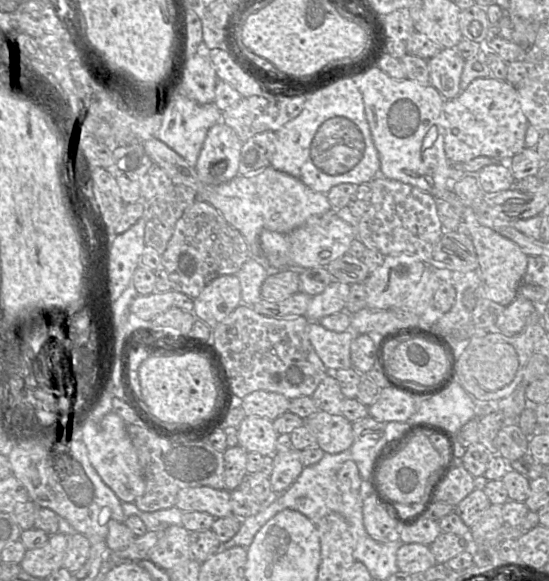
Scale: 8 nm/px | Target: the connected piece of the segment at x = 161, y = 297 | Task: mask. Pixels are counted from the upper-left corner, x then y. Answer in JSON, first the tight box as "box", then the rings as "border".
{"box":[131,292,194,321],"border":[[[153,292],[149,295],[138,295],[131,304],[131,312],[143,321],[151,321],[170,308],[193,312],[194,299],[176,292]]]}

